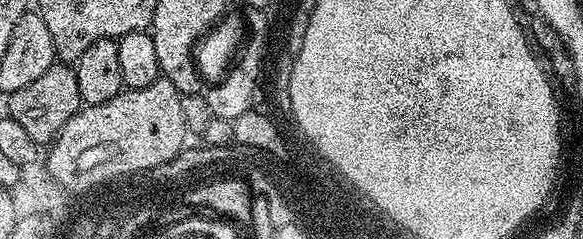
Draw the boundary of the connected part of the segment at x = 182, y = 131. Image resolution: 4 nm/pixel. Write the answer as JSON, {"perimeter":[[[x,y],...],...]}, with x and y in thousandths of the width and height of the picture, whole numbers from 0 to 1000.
{"perimeter":[[[273,326],[261,360],[247,360],[247,377],[216,368],[199,410],[185,410],[185,427],[141,444],[84,607],[81,728],[115,808],[154,812],[204,724],[223,707],[237,720],[254,686],[288,690],[322,582],[312,410],[295,343]]]}

